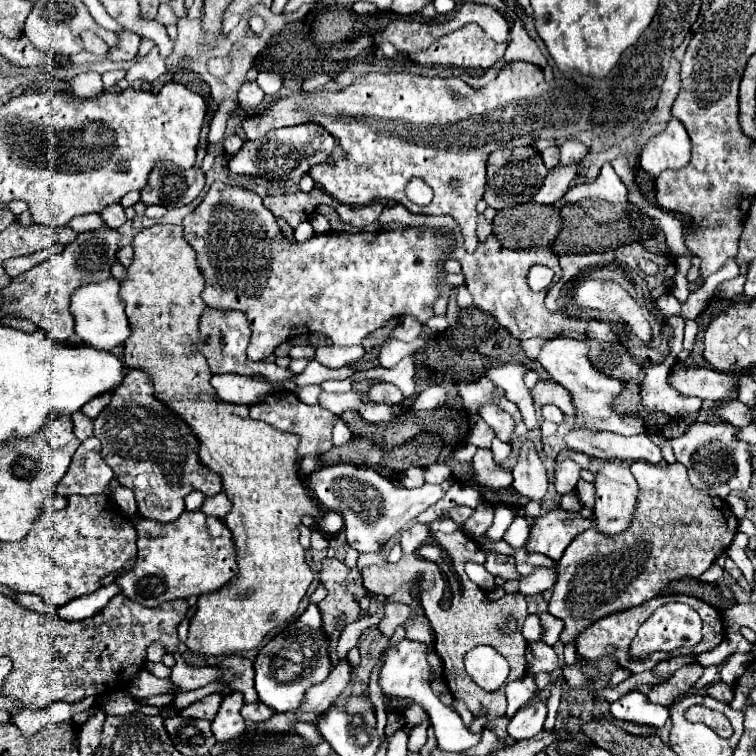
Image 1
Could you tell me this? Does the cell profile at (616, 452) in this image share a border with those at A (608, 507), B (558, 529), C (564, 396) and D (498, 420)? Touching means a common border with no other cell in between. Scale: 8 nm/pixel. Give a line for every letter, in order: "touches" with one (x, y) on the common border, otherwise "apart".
A: touches (617, 459)
B: apart
C: apart
D: apart

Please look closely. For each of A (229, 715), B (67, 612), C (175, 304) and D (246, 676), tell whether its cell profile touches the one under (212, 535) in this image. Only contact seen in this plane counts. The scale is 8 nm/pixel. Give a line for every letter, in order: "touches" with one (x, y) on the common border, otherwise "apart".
A: apart
B: touches (117, 586)
C: touches (233, 547)
D: apart

